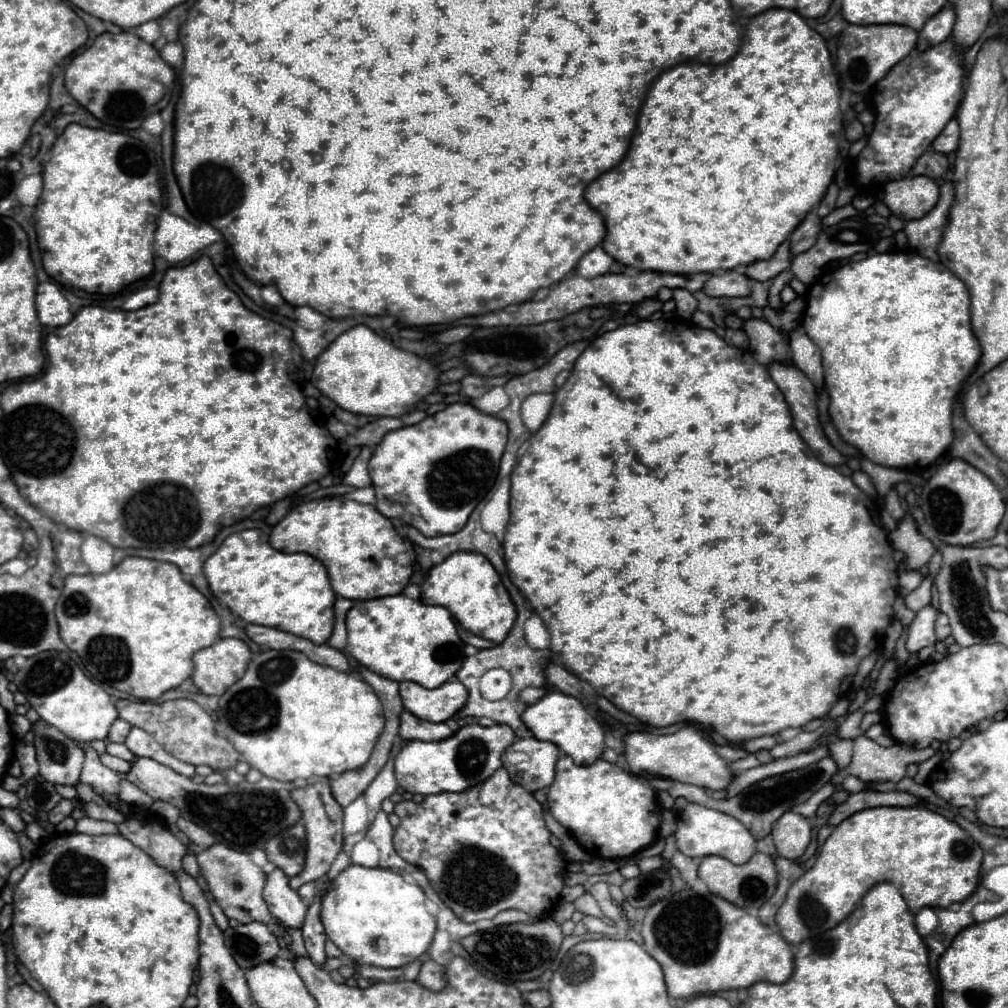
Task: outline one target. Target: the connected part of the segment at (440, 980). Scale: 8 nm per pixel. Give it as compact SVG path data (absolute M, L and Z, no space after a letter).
M425 961L421 967L421 973L417 977L417 983L421 983L423 987L431 989L431 991L443 991L447 985L447 975L445 975L445 967L435 963L435 961Z

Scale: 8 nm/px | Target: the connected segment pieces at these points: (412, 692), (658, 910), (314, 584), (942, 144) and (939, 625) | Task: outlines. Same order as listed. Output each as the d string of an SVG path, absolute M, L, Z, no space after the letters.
M451 679L435 689L425 689L413 681L401 681L399 695L403 699L403 707L409 713L433 723L451 719L467 701L465 685L457 679Z
M685 889L685 891L679 891L679 893L673 893L669 899L663 899L659 903L655 903L653 907L647 909L647 915L643 919L643 927L641 927L641 935L643 935L643 945L645 945L645 951L661 965L663 973L665 973L665 983L667 983L667 993L675 999L681 999L681 997L689 997L689 995L697 995L697 993L717 993L717 991L729 991L729 989L745 989L745 987L751 987L753 983L757 981L769 981L769 983L785 983L791 973L793 973L793 951L791 951L791 945L777 933L773 931L771 927L767 927L765 923L761 923L757 917L745 913L741 907L733 907L733 903L713 895L713 893L695 893L691 889Z
M245 529L239 533L229 535L221 547L205 561L203 573L209 581L209 587L215 595L215 599L223 605L227 605L235 615L239 615L247 623L255 625L267 625L277 627L281 631L289 631L297 637L309 639L313 643L327 643L333 631L333 603L335 593L329 585L329 575L325 565L307 555L307 553L283 553L269 545L267 537L257 529Z
M951 119L947 127L941 131L941 135L933 141L933 149L941 153L951 153L957 149L957 143L959 143L959 125L957 119Z
M941 613L937 623L935 623L935 631L937 631L937 639L939 641L945 641L949 635L951 635L951 627L949 627L949 619Z

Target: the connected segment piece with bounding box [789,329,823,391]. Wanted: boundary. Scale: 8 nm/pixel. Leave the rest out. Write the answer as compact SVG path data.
M795 329L789 333L791 359L795 367L799 367L815 385L817 391L823 389L823 367L821 367L821 351L819 347L801 331Z

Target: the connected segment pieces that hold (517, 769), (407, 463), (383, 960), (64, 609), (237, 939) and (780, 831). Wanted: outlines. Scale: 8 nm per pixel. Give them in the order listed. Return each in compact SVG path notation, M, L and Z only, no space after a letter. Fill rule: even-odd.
M535 737L517 739L503 755L503 767L515 783L521 783L529 793L545 789L555 779L555 763L559 749L549 741Z
M453 403L417 425L389 431L369 461L377 501L399 505L399 511L383 511L383 515L399 517L423 535L459 531L465 527L465 519L477 503L493 487L505 443L505 423L481 413L471 403ZM407 505L413 513L405 513Z
M349 865L323 897L321 921L327 937L355 963L375 967L403 967L419 959L431 945L437 923L425 909L425 893L391 869Z
M89 533L83 535L81 559L91 573L67 575L55 609L59 635L63 643L81 657L93 679L125 691L137 699L155 701L165 691L179 687L185 679L191 677L193 653L213 645L219 639L221 619L211 607L209 599L183 579L177 565L143 557L125 557L119 565L113 567L113 553L115 549L107 541Z
M247 923L225 931L225 945L241 969L271 961L279 953L279 941L263 923Z
M787 811L781 819L773 825L773 841L777 853L785 859L799 859L811 843L811 823L807 817Z

